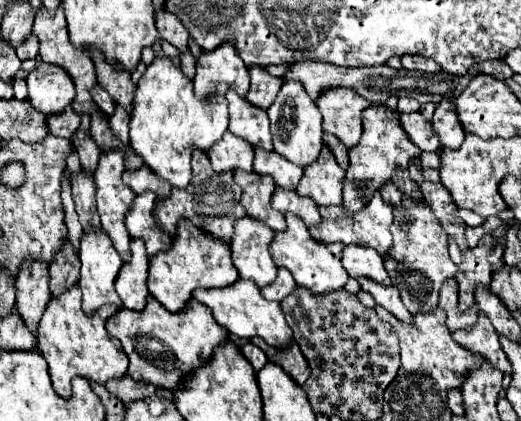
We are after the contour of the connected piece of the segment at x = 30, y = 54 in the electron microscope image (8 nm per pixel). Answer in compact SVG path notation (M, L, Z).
M31 34L31 38L27 38L27 42L23 42L17 50L17 56L21 60L29 60L29 58L37 58L37 50L39 50L39 42L35 42L35 36Z

